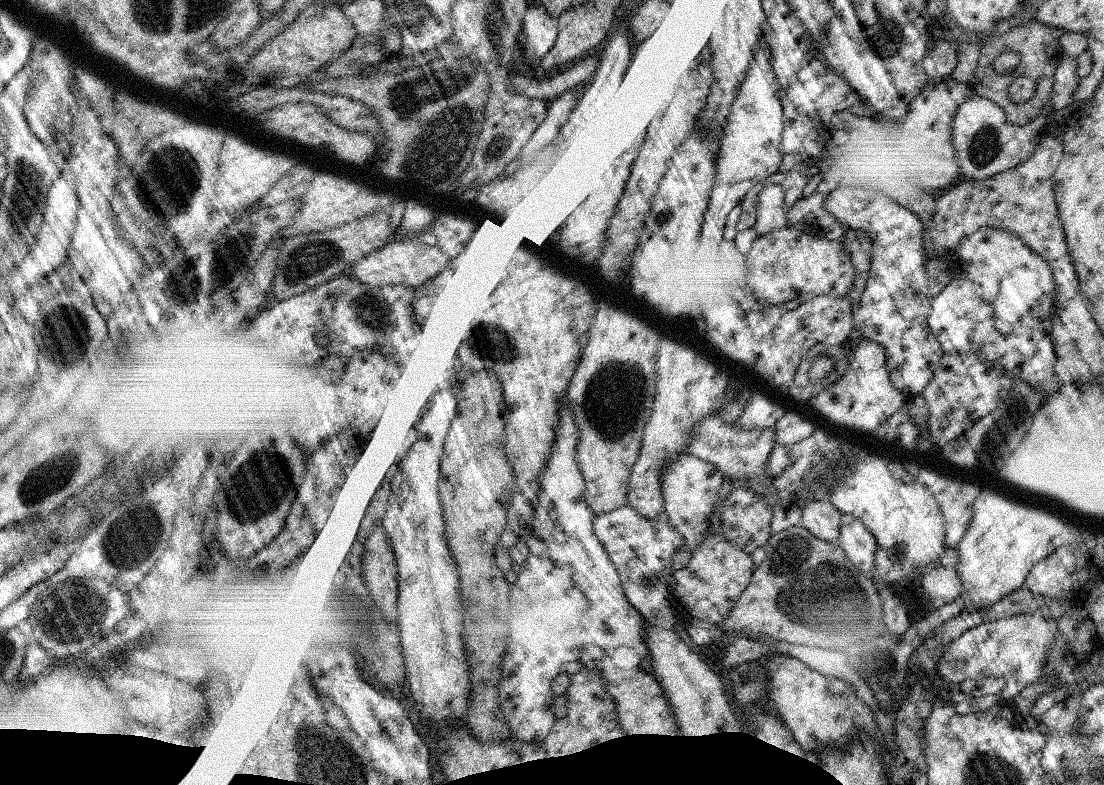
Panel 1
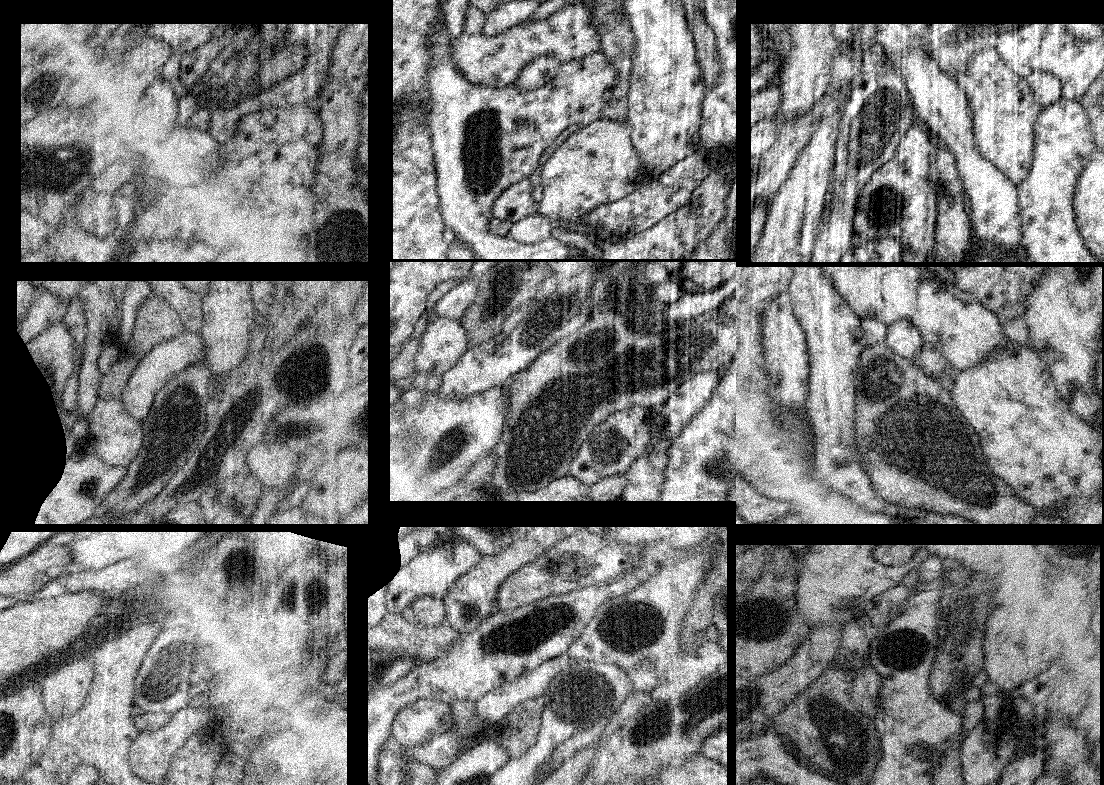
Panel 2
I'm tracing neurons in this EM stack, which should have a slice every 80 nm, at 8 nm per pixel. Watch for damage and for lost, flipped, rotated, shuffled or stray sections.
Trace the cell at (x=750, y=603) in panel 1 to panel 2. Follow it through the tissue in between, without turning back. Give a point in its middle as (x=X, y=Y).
(x=923, y=454)

